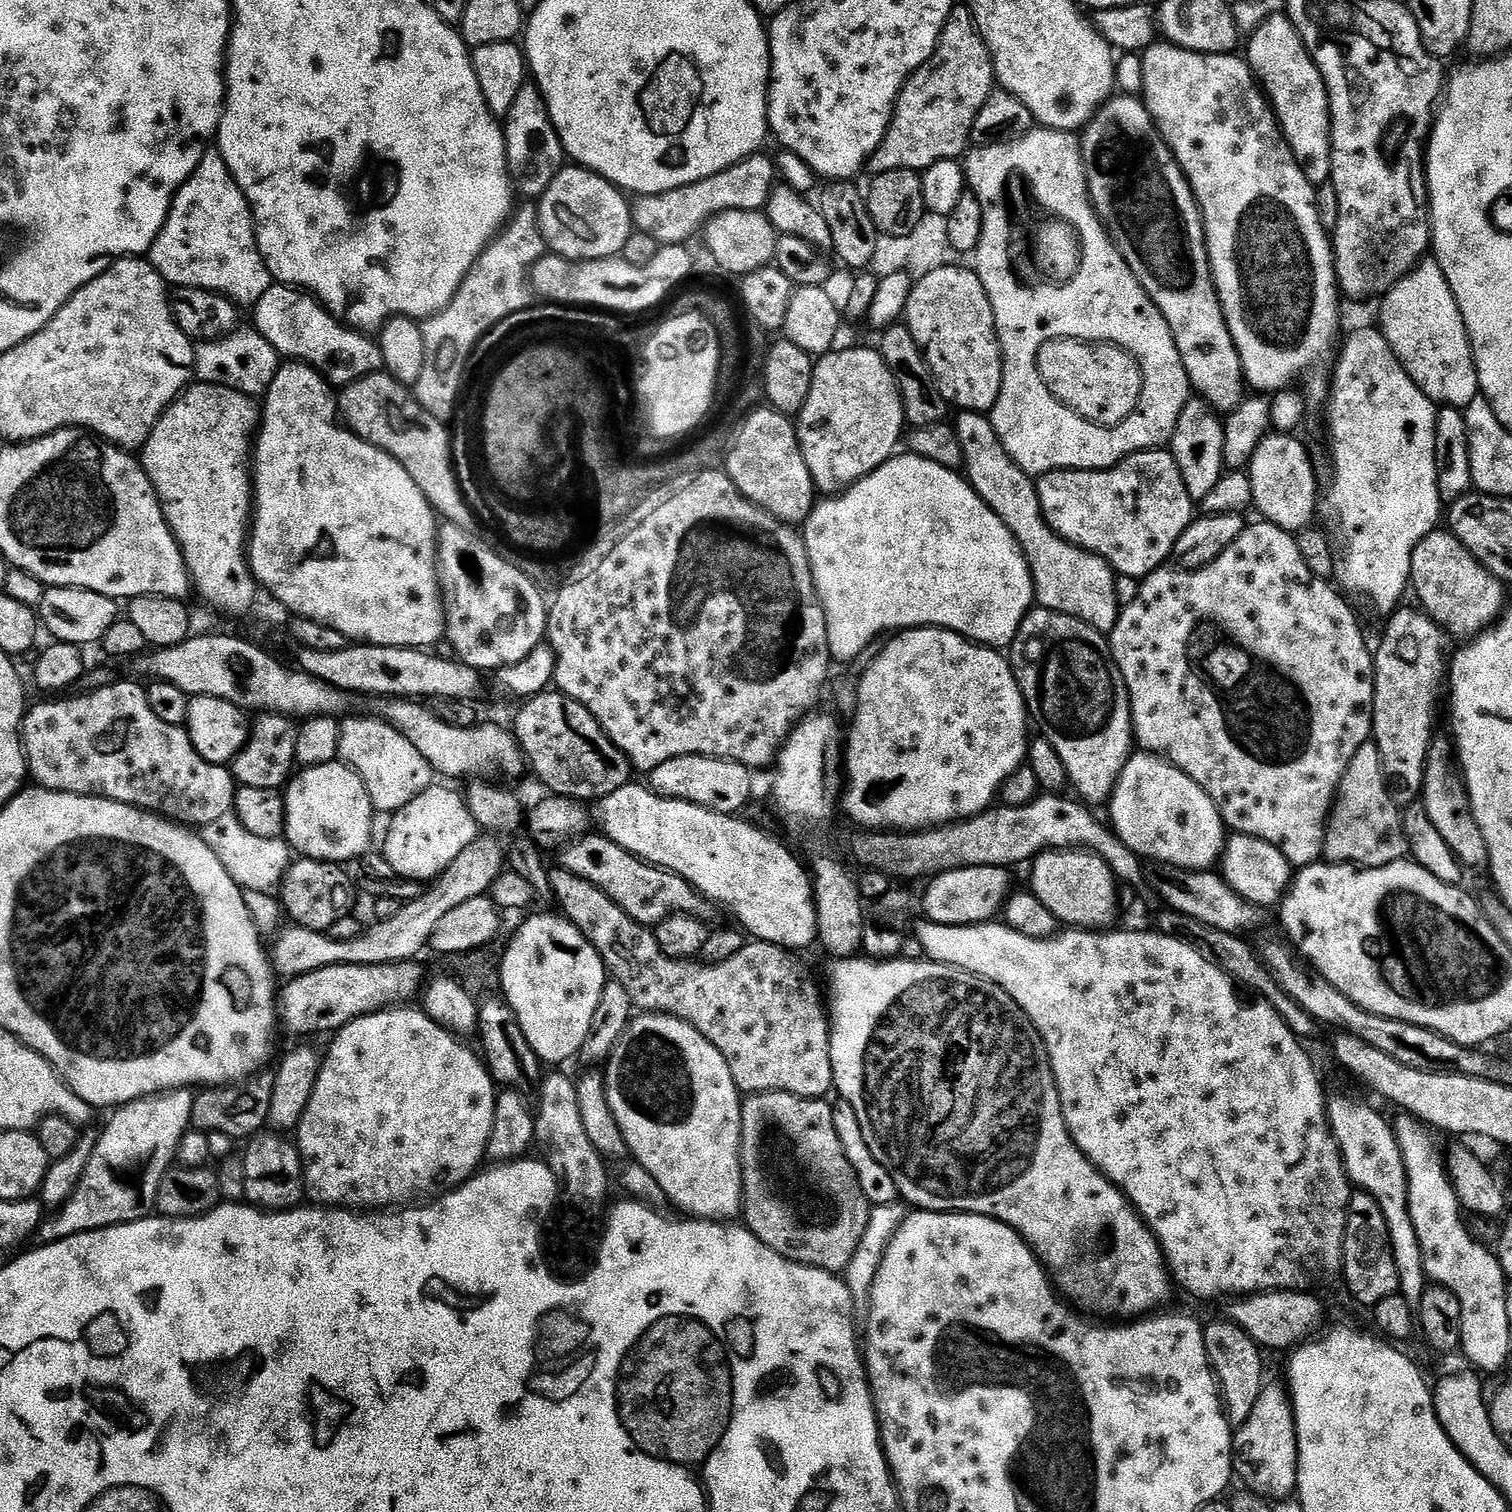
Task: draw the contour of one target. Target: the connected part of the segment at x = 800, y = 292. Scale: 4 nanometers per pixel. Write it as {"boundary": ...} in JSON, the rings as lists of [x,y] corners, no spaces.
{"boundary":[[[779,235],[776,240],[775,248],[775,265],[782,270],[788,278],[792,280],[793,285],[797,288],[790,298],[790,308],[786,310],[786,322],[782,329],[783,339],[794,342],[794,346],[802,346],[802,350],[806,350],[809,356],[819,358],[828,355],[837,347],[836,335],[840,332],[840,312],[842,316],[842,308],[836,305],[836,300],[824,288],[815,288],[812,284],[824,284],[828,280],[828,264],[820,256],[816,245],[806,242],[804,239],[794,238],[790,235]]]}

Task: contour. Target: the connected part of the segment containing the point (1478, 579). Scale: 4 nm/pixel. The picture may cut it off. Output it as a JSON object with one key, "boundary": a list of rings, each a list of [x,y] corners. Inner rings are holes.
{"boundary":[[[1447,530],[1426,534],[1412,555],[1411,591],[1420,599],[1419,607],[1435,624],[1439,624],[1449,637],[1471,638],[1492,627],[1506,607],[1505,585],[1490,574]]]}

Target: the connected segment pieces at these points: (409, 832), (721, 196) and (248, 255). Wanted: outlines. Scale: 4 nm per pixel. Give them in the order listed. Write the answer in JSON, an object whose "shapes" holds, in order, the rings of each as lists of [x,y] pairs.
{"shapes":[[[[433,786],[422,790],[414,802],[406,802],[402,810],[391,817],[382,851],[386,862],[394,866],[402,880],[431,882],[444,872],[466,846],[478,838],[476,820],[468,808],[468,801],[452,788]]],[[[757,154],[748,156],[742,162],[722,170],[718,174],[710,174],[710,178],[702,178],[702,182],[690,182],[690,186],[678,186],[678,190],[670,190],[662,194],[636,196],[631,205],[632,222],[635,231],[650,234],[662,246],[665,244],[689,243],[692,235],[699,233],[709,218],[722,214],[726,210],[763,209],[768,202],[778,173],[771,155]]],[[[205,151],[192,177],[176,192],[166,222],[152,244],[150,262],[169,285],[218,292],[233,300],[237,306],[256,305],[262,294],[266,294],[266,290],[272,287],[272,271],[264,264],[262,254],[256,246],[256,225],[252,219],[252,208],[219,151]]]]}

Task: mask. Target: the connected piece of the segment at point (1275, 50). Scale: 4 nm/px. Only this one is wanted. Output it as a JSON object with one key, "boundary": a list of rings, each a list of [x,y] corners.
{"boundary":[[[1287,14],[1268,16],[1263,24],[1259,24],[1250,33],[1247,40],[1246,59],[1252,68],[1252,75],[1256,77],[1256,82],[1264,95],[1268,97],[1272,110],[1276,113],[1276,119],[1280,122],[1280,129],[1284,131],[1286,142],[1298,166],[1302,166],[1302,174],[1306,174],[1311,184],[1327,185],[1332,178],[1332,108],[1328,105],[1328,91],[1314,58],[1306,50],[1298,30]]]}

